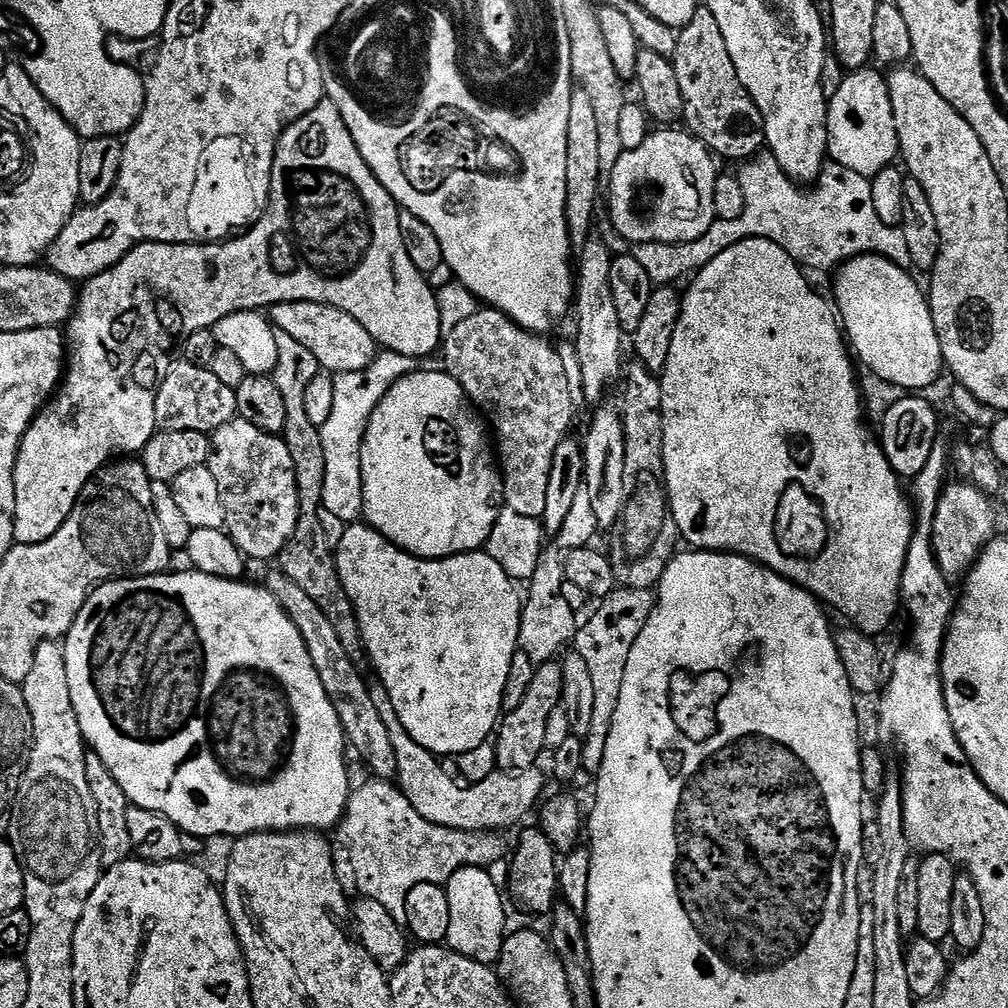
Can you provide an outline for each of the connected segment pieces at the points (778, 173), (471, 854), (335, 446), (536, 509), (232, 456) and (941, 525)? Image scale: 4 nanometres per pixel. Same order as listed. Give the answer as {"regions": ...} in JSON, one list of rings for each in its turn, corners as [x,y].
{"regions":[[[[757,154],[741,168],[744,169],[739,169],[738,175],[747,206],[739,218],[715,219],[710,230],[697,240],[677,244],[646,242],[631,249],[631,256],[643,266],[646,274],[650,274],[653,285],[675,285],[680,282],[676,280],[682,279],[687,272],[699,272],[739,240],[753,238],[774,241],[805,269],[821,268],[829,273],[839,269],[847,260],[869,254],[885,256],[895,264],[909,263],[910,246],[906,246],[903,231],[886,226],[882,218],[878,218],[878,210],[874,210],[874,194],[869,177],[854,173],[838,163],[828,162],[814,187],[805,190],[784,173],[782,166],[770,154]]],[[[374,778],[349,795],[348,806],[342,821],[344,840],[348,843],[348,856],[352,859],[352,872],[360,887],[361,897],[382,902],[386,910],[396,920],[403,921],[407,914],[407,895],[414,886],[422,883],[447,885],[448,879],[463,868],[491,869],[509,851],[510,844],[503,840],[500,832],[467,832],[438,826],[422,818],[404,792],[391,781]]],[[[381,351],[370,366],[357,372],[341,372],[334,379],[334,410],[320,428],[322,450],[326,454],[326,482],[324,483],[323,511],[342,518],[344,525],[357,523],[364,515],[364,486],[360,451],[364,435],[374,410],[395,384],[417,371],[418,364],[411,356]]],[[[491,306],[481,307],[474,318],[466,318],[466,322],[447,333],[443,352],[447,371],[460,383],[473,405],[482,409],[494,433],[498,468],[504,478],[504,504],[517,514],[540,520],[546,510],[546,488],[550,486],[554,454],[569,435],[568,427],[572,424],[572,384],[568,381],[568,368],[563,358],[548,338],[519,328],[506,313]]],[[[239,418],[226,422],[217,432],[211,433],[212,452],[207,468],[218,482],[222,493],[222,506],[226,506],[226,531],[249,561],[275,561],[290,542],[300,517],[300,495],[298,494],[298,474],[294,470],[294,457],[283,435],[266,430],[258,430],[250,422]]],[[[952,482],[945,487],[944,492],[940,495],[938,502],[938,510],[934,518],[934,526],[932,527],[932,545],[936,551],[936,561],[944,572],[944,575],[949,578],[967,577],[969,572],[977,564],[977,560],[985,548],[994,537],[997,535],[996,529],[996,508],[992,505],[993,497],[977,488],[971,482]]]]}

